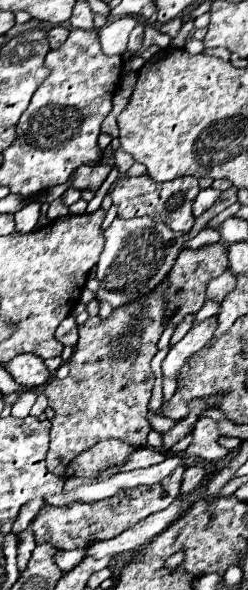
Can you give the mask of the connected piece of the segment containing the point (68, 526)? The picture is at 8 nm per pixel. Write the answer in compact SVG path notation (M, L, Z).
M180 465L174 469L174 473L168 479L162 479L156 485L148 487L134 487L126 489L108 501L98 501L98 503L74 503L70 507L48 507L44 505L36 519L32 521L32 529L36 535L36 543L50 541L58 549L78 549L84 547L90 539L112 539L120 535L124 529L134 527L140 519L166 509L178 495L180 495L180 485L182 485L182 475L186 467Z

